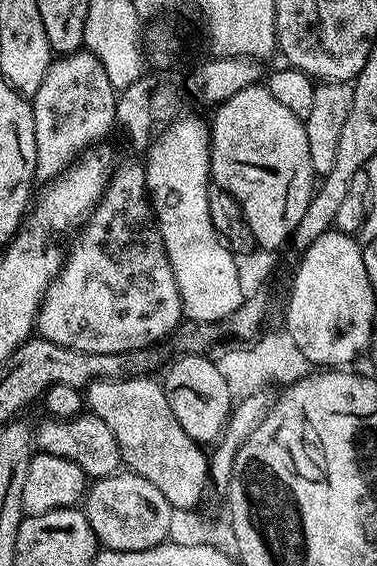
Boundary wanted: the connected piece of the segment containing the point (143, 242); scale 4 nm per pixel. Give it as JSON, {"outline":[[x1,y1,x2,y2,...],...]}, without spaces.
{"outline":[[123,164,114,169,103,196,91,215,74,233,71,249,66,249,63,265,51,279,43,304,39,307,37,332,42,339,57,346,89,354,121,354,150,349,150,344,172,335,184,319,177,278,169,266,167,251,151,211,147,195,147,173,144,165]]}

